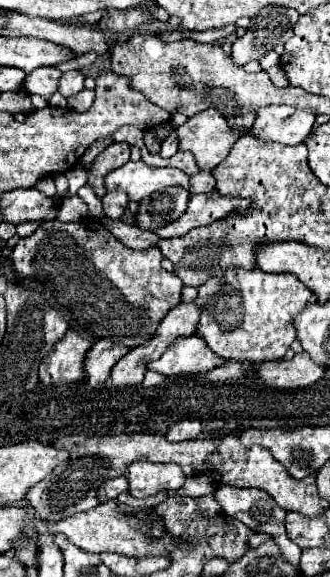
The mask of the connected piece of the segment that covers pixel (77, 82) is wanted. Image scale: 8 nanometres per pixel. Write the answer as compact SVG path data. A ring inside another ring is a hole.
M67 71L63 73L63 77L59 79L59 87L57 91L63 95L63 97L71 97L75 93L79 93L83 89L83 73L81 71Z

